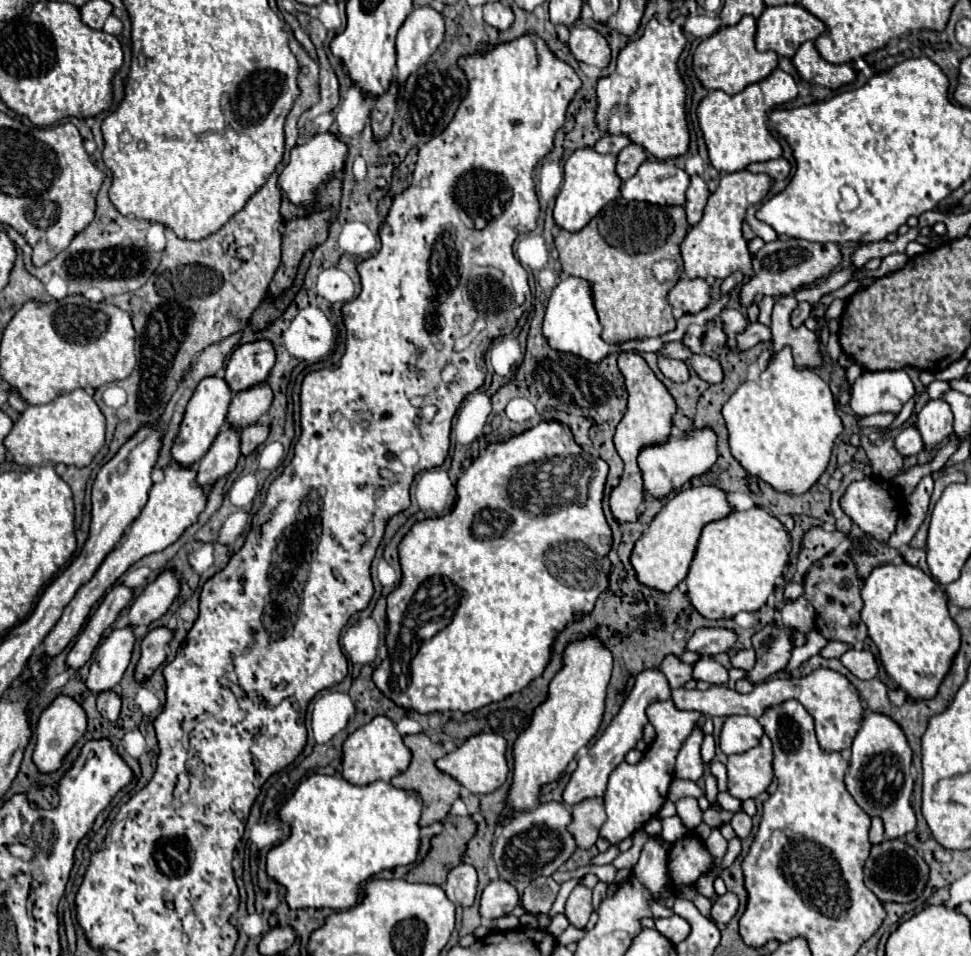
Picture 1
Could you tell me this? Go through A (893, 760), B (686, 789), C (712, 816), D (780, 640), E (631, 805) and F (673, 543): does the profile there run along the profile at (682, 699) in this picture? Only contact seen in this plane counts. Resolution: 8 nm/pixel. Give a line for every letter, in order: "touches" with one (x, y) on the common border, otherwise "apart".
A: touches (856, 732)
B: apart
C: apart
D: touches (768, 678)
E: touches (684, 709)
F: apart

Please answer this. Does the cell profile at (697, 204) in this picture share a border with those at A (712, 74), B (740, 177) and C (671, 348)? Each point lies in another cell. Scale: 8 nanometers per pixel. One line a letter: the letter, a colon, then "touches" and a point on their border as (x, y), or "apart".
A: apart
B: touches (702, 212)
C: apart

